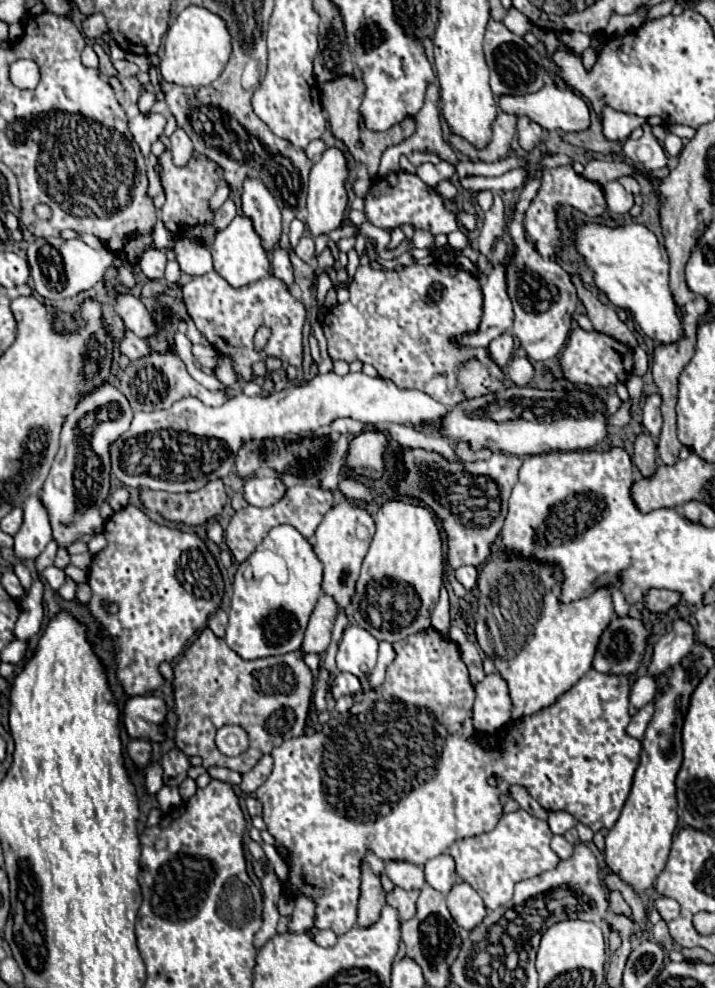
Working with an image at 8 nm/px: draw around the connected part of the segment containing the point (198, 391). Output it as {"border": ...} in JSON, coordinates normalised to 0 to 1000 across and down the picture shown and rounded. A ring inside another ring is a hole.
{"border":[[[236,354],[234,358],[222,358],[222,356],[211,356],[208,360],[183,366],[183,370],[172,377],[169,381],[169,397],[178,401],[180,409],[186,415],[197,415],[197,417],[217,417],[217,415],[231,415],[239,409],[245,409],[253,403],[270,401],[278,403],[287,411],[309,411],[317,401],[315,397],[292,397],[290,393],[284,393],[281,389],[276,389],[259,374],[259,368],[253,366],[253,362]]]}

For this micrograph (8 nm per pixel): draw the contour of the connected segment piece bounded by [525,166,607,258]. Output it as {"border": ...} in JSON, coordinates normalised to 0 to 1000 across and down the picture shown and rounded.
{"border":[[[782,168],[782,170],[759,172],[757,192],[751,194],[751,198],[745,200],[743,209],[734,215],[734,233],[737,233],[737,241],[745,245],[748,253],[762,261],[771,261],[779,255],[779,251],[785,249],[785,235],[779,233],[779,217],[776,217],[776,211],[782,206],[785,209],[801,209],[827,221],[841,219],[849,213],[849,204],[846,204],[841,188],[804,176],[804,172],[799,168]]]}

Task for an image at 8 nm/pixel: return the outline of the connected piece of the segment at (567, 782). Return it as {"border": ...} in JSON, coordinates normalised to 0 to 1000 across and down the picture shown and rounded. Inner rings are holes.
{"border":[[[597,636],[597,638],[586,638],[583,642],[575,642],[558,650],[550,650],[550,658],[552,658],[552,668],[541,674],[541,684],[536,694],[502,702],[497,704],[497,713],[488,719],[488,725],[477,727],[477,723],[463,725],[463,729],[438,745],[418,745],[418,747],[407,747],[399,749],[393,755],[382,757],[382,781],[376,783],[376,787],[371,789],[371,794],[365,794],[365,798],[359,798],[357,806],[368,812],[368,830],[373,834],[376,844],[382,844],[382,848],[390,854],[399,854],[404,858],[404,893],[401,893],[401,903],[407,907],[413,905],[427,905],[435,907],[443,921],[441,921],[441,937],[455,941],[466,941],[471,947],[483,945],[488,939],[497,937],[499,933],[499,911],[502,911],[502,895],[505,895],[505,881],[502,874],[510,868],[513,858],[519,858],[533,870],[569,870],[578,874],[592,877],[597,870],[620,864],[639,848],[650,848],[650,846],[667,846],[673,842],[684,842],[695,836],[695,830],[703,826],[703,814],[698,812],[701,804],[712,804],[712,798],[717,794],[729,794],[762,820],[790,820],[796,822],[801,828],[807,828],[813,834],[824,836],[829,842],[838,842],[841,838],[857,838],[857,834],[863,832],[869,818],[880,806],[883,800],[883,791],[885,791],[885,783],[891,779],[894,773],[894,765],[897,765],[897,751],[883,747],[877,743],[877,735],[880,735],[880,688],[877,684],[846,684],[843,680],[835,680],[832,676],[827,676],[799,698],[793,698],[787,704],[779,706],[776,713],[771,713],[768,717],[754,719],[745,725],[734,725],[729,729],[717,729],[715,735],[706,733],[706,737],[698,737],[692,741],[692,755],[687,757],[684,753],[673,753],[670,747],[664,747],[667,739],[662,737],[659,731],[659,717],[662,717],[662,709],[664,709],[664,698],[662,692],[656,688],[656,680],[650,670],[645,668],[645,660],[639,656],[636,650],[620,646],[608,636]],[[687,783],[698,783],[701,785],[701,794],[698,796],[684,796],[681,787]]]}

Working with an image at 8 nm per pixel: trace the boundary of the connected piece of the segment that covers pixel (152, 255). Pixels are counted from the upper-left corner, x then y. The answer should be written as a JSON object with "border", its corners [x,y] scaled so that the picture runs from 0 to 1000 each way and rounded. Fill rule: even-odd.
{"border":[[[206,251],[197,261],[194,261],[194,269],[197,275],[208,281],[208,283],[228,283],[231,279],[231,255],[228,253],[217,253],[217,251]]]}

